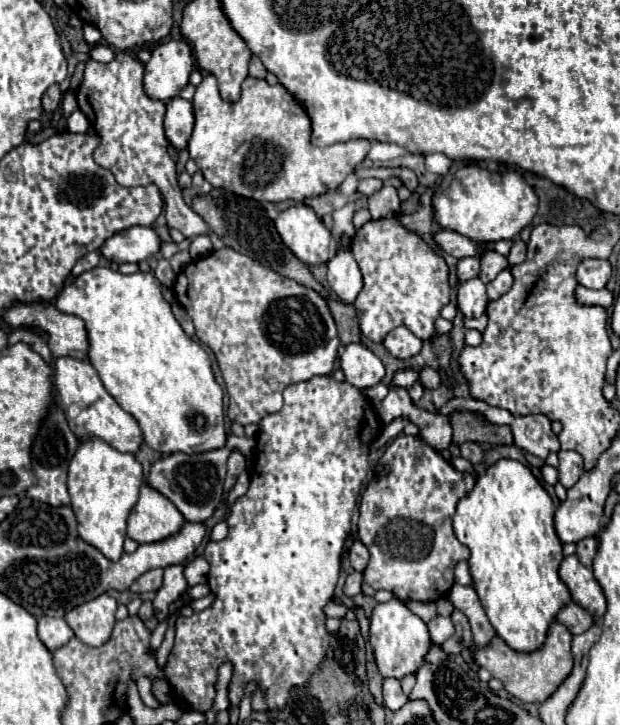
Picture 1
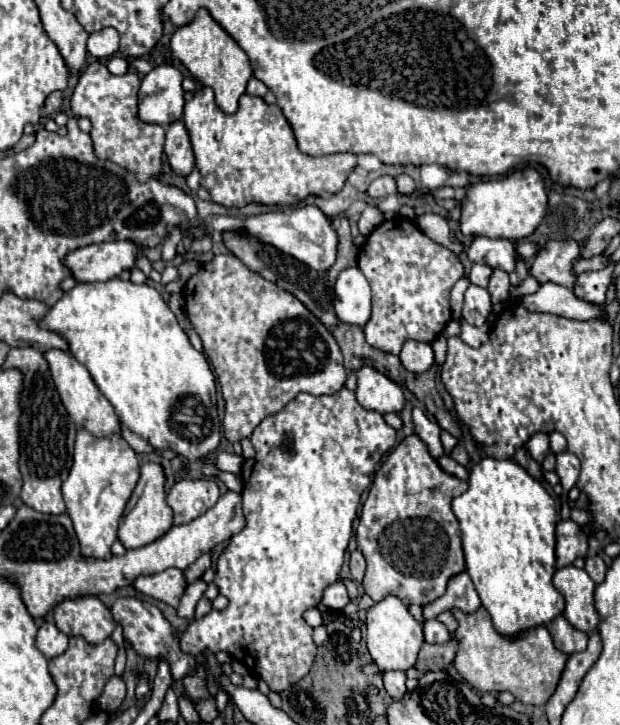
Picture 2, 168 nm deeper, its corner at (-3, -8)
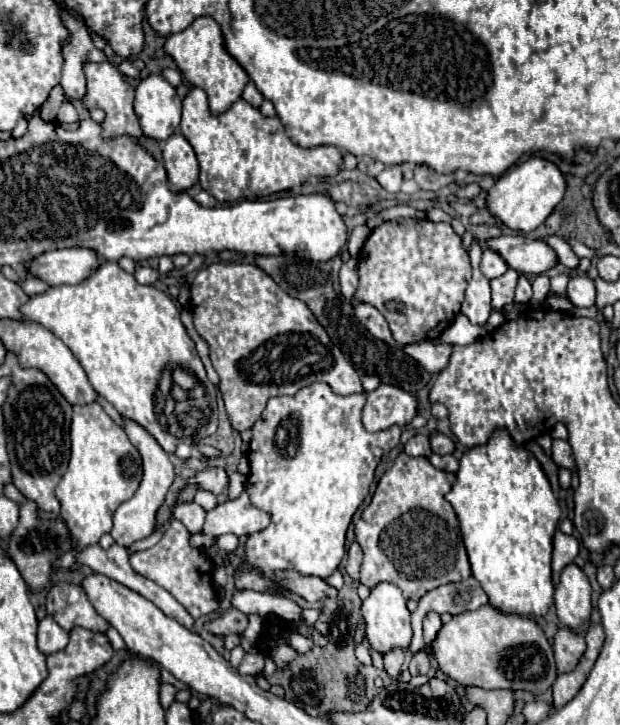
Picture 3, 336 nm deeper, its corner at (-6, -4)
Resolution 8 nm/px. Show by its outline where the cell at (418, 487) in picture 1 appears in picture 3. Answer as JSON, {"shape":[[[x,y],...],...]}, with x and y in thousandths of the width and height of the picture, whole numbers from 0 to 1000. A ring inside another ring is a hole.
{"shape":[[[652,623],[642,626],[632,646],[613,659],[600,692],[584,706],[581,717],[571,723],[574,748],[587,759],[587,772],[581,781],[584,806],[603,811],[610,803],[632,803],[652,817],[652,825],[674,830],[687,817],[713,806],[742,803],[761,794],[739,714],[729,698],[716,690],[716,681],[729,673],[732,665],[735,665],[735,654],[703,648],[690,632],[665,632]]]}

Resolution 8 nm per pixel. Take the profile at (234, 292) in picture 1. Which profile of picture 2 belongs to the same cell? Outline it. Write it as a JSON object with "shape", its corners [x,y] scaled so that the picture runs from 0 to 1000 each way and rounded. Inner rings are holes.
{"shape":[[[376,350],[347,353],[340,361],[327,364],[321,375],[302,386],[295,403],[302,439],[327,472],[331,491],[344,502],[363,549],[360,599],[369,610],[402,604],[418,582],[450,568],[482,541],[518,546],[553,535],[560,513],[553,508],[553,491],[537,461],[469,403],[431,389]],[[440,535],[450,535],[456,543],[437,549]]]}

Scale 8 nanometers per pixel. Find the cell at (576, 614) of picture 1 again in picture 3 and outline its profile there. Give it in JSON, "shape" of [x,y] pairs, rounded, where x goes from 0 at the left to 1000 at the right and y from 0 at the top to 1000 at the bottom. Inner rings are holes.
{"shape":[[[910,866],[900,869],[894,877],[894,908],[897,908],[897,930],[913,930],[926,924],[932,910],[945,897],[945,886],[939,877],[926,874],[923,869]]]}

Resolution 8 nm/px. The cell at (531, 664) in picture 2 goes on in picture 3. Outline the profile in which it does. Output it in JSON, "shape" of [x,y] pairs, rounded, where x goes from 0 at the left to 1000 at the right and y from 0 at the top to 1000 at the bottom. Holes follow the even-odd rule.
{"shape":[[[781,833],[765,844],[729,850],[694,888],[694,902],[726,938],[748,946],[874,957],[897,938],[894,902],[868,861],[835,847],[813,847],[790,833]]]}

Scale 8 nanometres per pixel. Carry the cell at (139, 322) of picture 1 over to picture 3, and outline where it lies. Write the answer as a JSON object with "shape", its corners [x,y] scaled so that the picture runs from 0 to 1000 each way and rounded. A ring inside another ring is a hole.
{"shape":[[[165,361],[139,386],[132,386],[123,394],[81,394],[68,406],[48,408],[45,417],[32,425],[32,430],[42,441],[61,444],[71,452],[77,452],[84,461],[90,461],[126,494],[148,535],[165,549],[171,549],[200,577],[210,577],[223,582],[229,590],[235,590],[268,623],[281,623],[290,610],[300,610],[300,612],[323,610],[329,601],[348,593],[348,585],[352,585],[348,532],[339,530],[339,524],[332,521],[332,513],[316,488],[313,472],[303,463],[297,447],[290,444],[290,428],[284,425],[284,419],[277,417],[271,406],[252,400],[248,394],[223,392],[213,378],[200,375],[190,367],[190,361]],[[268,505],[277,505],[277,510],[290,508],[306,519],[316,516],[313,519],[316,532],[310,538],[290,538],[284,543],[277,543],[277,538],[255,541],[258,513]]]}

